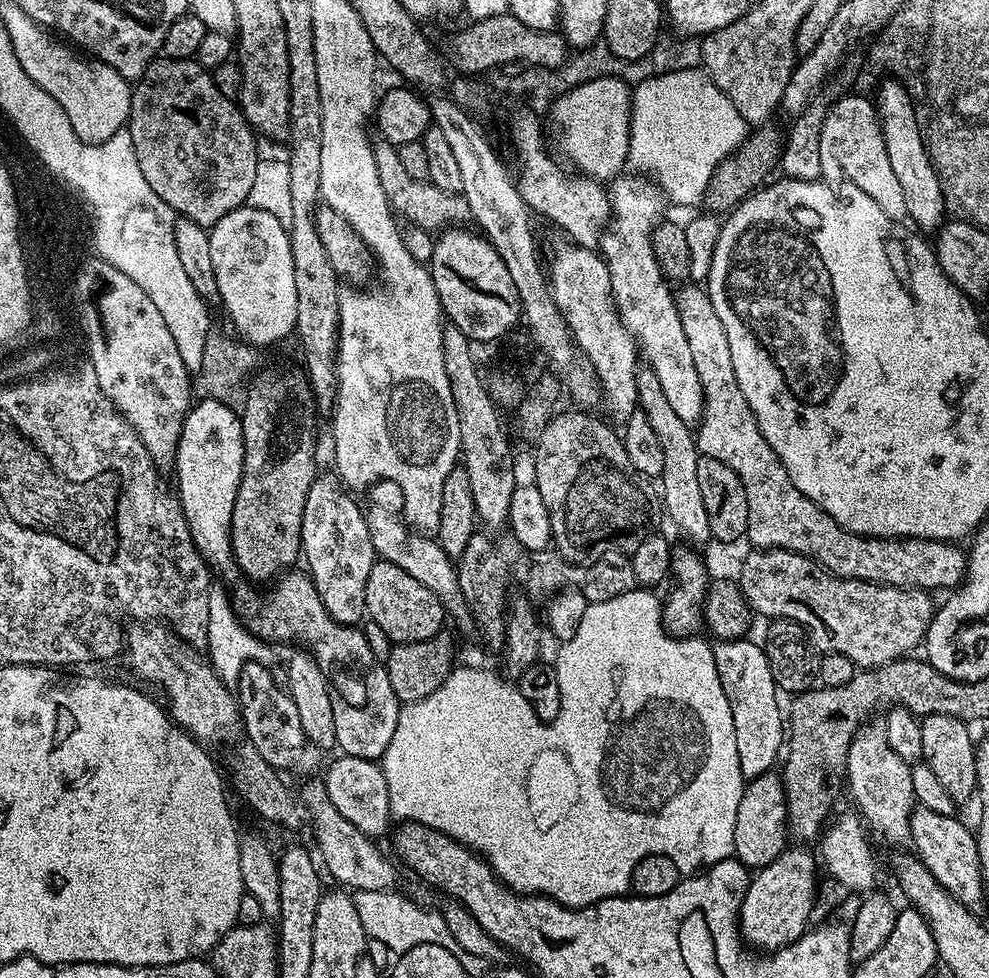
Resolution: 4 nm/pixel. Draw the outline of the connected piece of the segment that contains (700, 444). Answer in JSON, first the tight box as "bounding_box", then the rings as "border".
{"bounding_box":[674,282,968,590],"border":[[[688,282],[681,288],[684,289],[681,292],[677,291],[674,296],[676,309],[678,318],[682,322],[682,332],[686,334],[686,342],[690,346],[691,371],[696,371],[696,380],[700,383],[697,384],[699,391],[704,393],[704,415],[700,417],[698,427],[694,432],[696,448],[700,451],[701,456],[718,458],[718,462],[726,462],[726,466],[730,466],[730,470],[734,470],[734,474],[738,474],[738,478],[742,478],[742,490],[746,490],[746,506],[748,507],[747,543],[752,543],[751,547],[756,550],[781,548],[809,556],[821,568],[832,573],[833,576],[841,576],[844,580],[861,580],[871,584],[885,584],[887,588],[907,588],[909,590],[933,590],[932,588],[955,590],[959,588],[964,583],[964,576],[968,572],[968,554],[963,547],[960,549],[959,543],[942,540],[877,540],[875,536],[856,536],[853,532],[847,532],[842,526],[838,526],[838,522],[834,522],[834,518],[830,518],[830,514],[826,514],[826,510],[822,510],[814,501],[806,498],[806,494],[802,494],[802,490],[798,490],[798,486],[794,486],[794,482],[790,482],[790,474],[786,474],[786,466],[782,466],[782,462],[778,458],[778,454],[774,454],[770,442],[766,442],[766,438],[762,438],[762,430],[758,430],[754,410],[750,410],[750,402],[746,402],[746,394],[742,394],[742,386],[738,386],[738,378],[734,378],[734,361],[730,359],[730,341],[726,339],[726,330],[722,330],[722,322],[719,320],[717,312],[714,311],[714,302],[710,302],[707,291],[699,283]]]}

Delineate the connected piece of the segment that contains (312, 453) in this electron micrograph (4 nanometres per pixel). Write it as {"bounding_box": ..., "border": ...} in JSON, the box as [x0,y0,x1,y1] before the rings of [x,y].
{"bounding_box":[232,368,318,581],"border":[[[284,368],[281,372],[264,372],[249,383],[248,397],[240,416],[244,435],[244,465],[232,511],[232,556],[236,559],[237,569],[241,573],[244,571],[252,580],[275,581],[281,573],[295,565],[292,564],[295,560],[301,559],[300,535],[306,494],[310,494],[310,486],[318,475],[316,416],[316,401],[303,371],[292,373]]]}

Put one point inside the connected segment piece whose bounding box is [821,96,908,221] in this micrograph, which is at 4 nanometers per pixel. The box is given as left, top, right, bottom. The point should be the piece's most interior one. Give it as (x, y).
(853, 148)

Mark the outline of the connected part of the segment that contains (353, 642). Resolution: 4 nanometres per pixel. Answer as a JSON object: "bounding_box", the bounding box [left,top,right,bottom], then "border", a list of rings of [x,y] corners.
{"bounding_box":[234,570,401,761],"border":[[[288,570],[275,581],[272,593],[264,600],[260,608],[260,600],[252,588],[240,588],[234,592],[234,607],[246,621],[249,632],[255,632],[265,641],[296,640],[300,639],[301,645],[306,646],[314,659],[320,663],[322,670],[328,675],[328,684],[332,688],[332,701],[334,702],[334,722],[336,742],[341,753],[357,756],[358,758],[375,761],[383,757],[388,738],[394,734],[400,717],[401,702],[394,694],[394,686],[390,686],[387,667],[370,650],[370,642],[366,642],[363,631],[350,624],[339,624],[326,610],[318,590],[314,586],[311,575],[303,571]]]}

